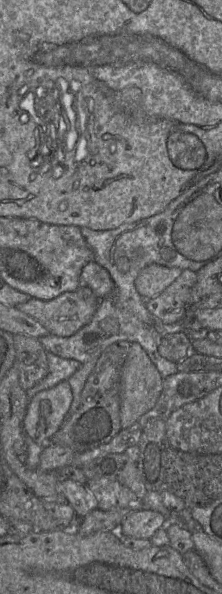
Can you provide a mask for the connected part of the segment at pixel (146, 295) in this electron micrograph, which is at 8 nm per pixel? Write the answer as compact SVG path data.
M151 264L139 273L135 281L136 289L145 300L153 299L168 288L182 271L180 268Z

